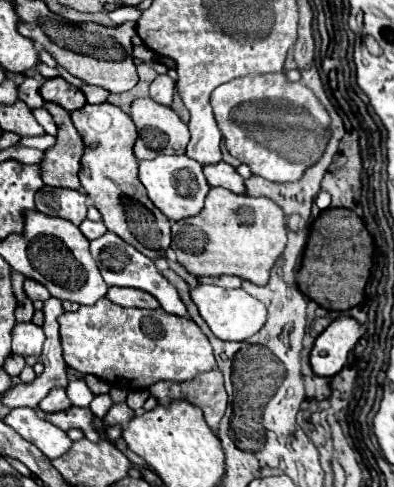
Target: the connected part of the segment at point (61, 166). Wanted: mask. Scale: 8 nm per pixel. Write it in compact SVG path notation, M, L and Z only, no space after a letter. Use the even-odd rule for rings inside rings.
M46 103L44 109L54 117L58 125L56 145L46 151L42 167L42 179L50 187L66 187L66 189L82 189L82 183L78 179L80 171L80 159L84 155L84 143L80 133L74 129L70 113L56 105Z

